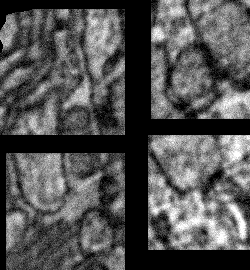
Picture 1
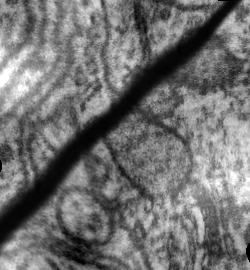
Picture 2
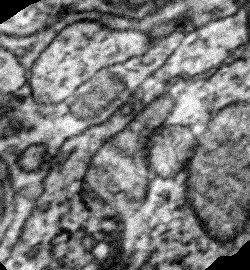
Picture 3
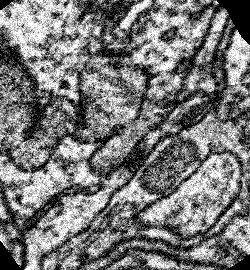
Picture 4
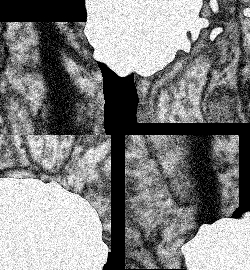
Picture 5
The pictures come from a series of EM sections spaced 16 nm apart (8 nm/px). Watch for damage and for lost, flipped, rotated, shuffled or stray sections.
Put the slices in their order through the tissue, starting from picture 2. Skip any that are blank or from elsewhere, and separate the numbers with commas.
2, 1, 4, 5, 3

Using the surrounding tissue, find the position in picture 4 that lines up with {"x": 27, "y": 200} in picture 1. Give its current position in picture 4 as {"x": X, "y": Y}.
{"x": 238, "y": 187}

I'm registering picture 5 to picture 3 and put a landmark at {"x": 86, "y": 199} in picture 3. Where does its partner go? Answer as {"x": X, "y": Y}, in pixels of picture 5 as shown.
{"x": 184, "y": 200}

